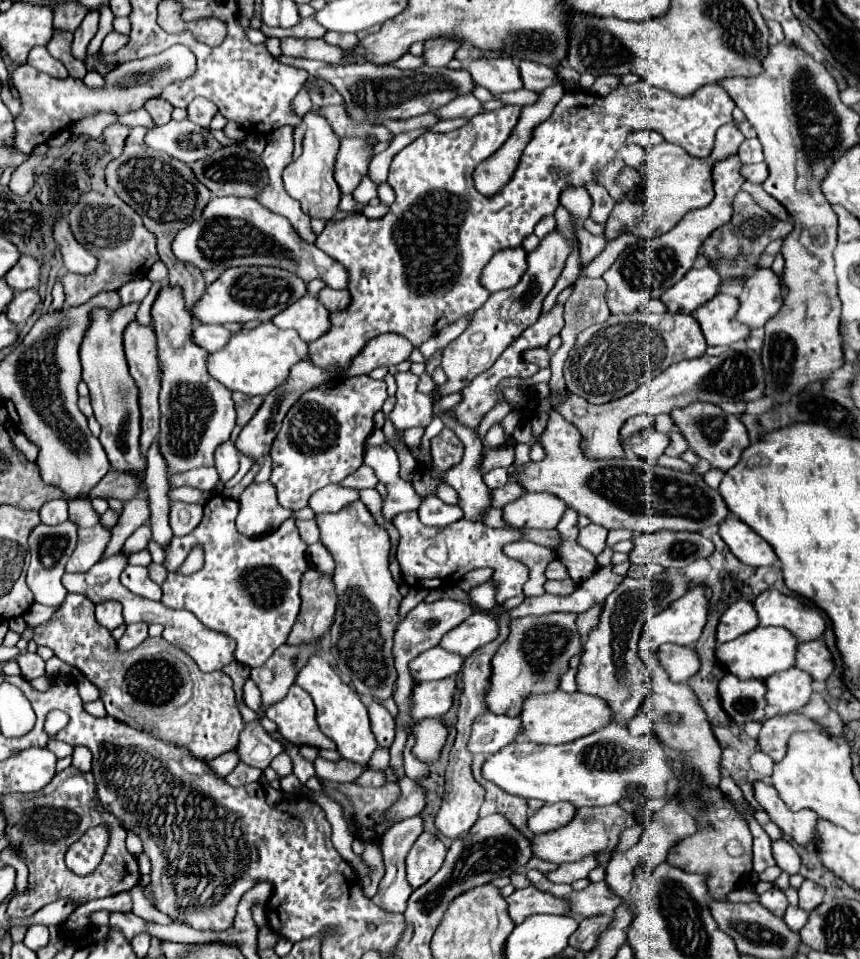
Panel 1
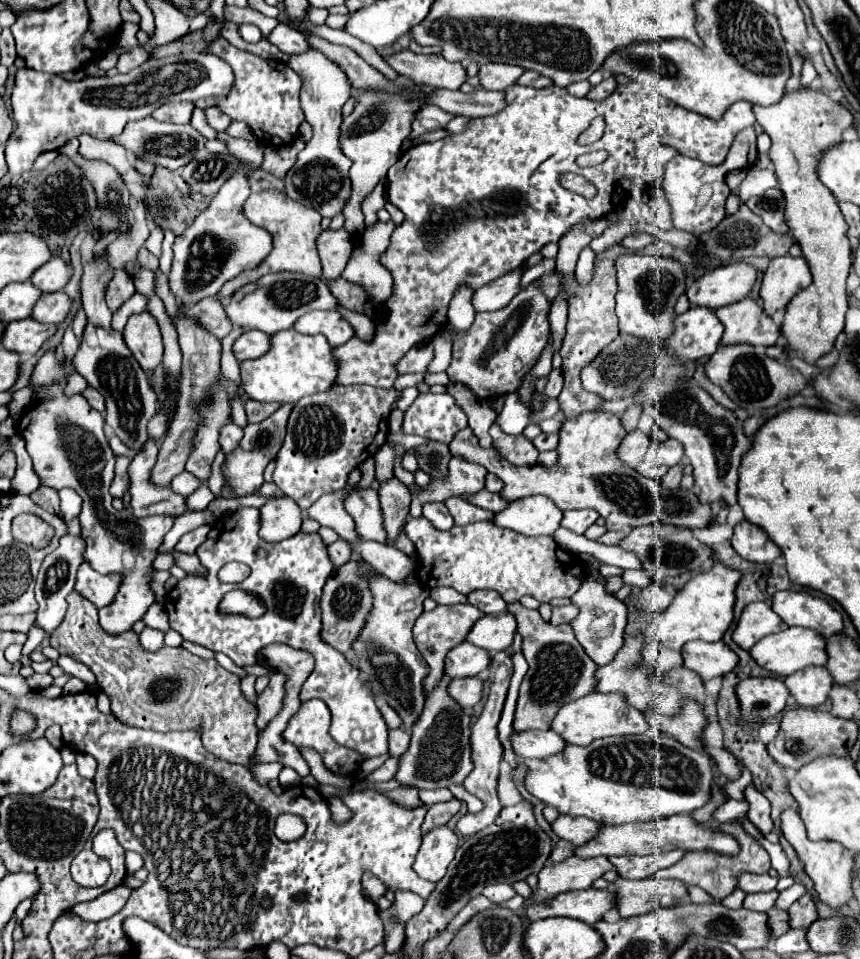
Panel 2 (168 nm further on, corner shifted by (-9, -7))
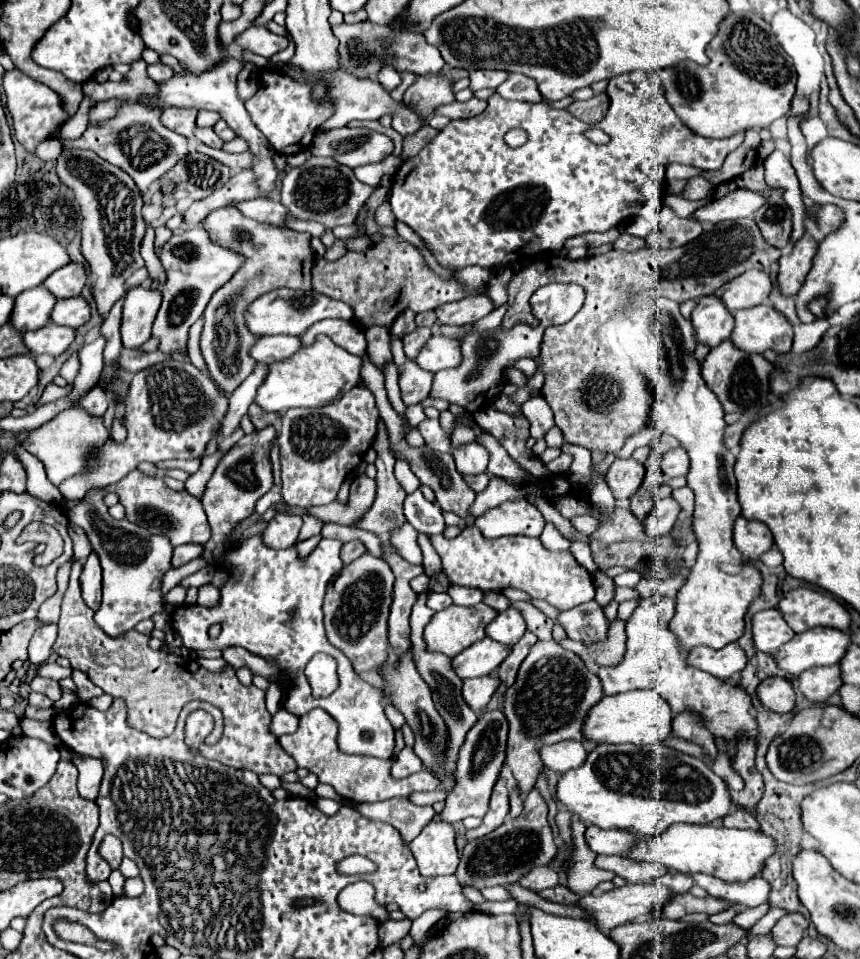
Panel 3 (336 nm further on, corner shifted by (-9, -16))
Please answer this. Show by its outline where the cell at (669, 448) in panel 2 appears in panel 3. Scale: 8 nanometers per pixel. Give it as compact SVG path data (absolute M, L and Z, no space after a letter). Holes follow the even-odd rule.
M684 448L670 450L670 452L664 456L662 466L664 466L664 474L666 474L666 476L686 476L686 474L688 474L688 468L690 468L688 452L686 452Z

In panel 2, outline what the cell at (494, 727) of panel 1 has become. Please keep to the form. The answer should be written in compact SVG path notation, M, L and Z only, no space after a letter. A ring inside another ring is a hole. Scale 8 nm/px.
M512 731L510 735L512 749L522 759L544 759L552 753L564 749L564 741L554 731Z

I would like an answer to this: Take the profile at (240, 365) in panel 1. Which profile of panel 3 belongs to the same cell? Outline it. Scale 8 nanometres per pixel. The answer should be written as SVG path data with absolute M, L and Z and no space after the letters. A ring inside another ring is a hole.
M320 336L316 344L302 346L296 354L286 360L270 364L270 374L258 388L256 404L266 412L286 412L290 408L320 408L332 404L344 392L360 384L362 358L348 354L344 348L336 346L330 338Z

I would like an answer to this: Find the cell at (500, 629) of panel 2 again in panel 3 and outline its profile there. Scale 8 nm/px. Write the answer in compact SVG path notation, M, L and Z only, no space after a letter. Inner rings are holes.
M508 608L504 612L500 612L488 626L486 626L486 636L502 642L506 646L514 646L522 632L526 630L526 622L522 618L522 614L516 608Z

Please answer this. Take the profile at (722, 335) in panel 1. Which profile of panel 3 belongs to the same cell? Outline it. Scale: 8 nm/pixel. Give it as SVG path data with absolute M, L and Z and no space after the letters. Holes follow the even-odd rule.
M770 304L736 310L736 328L732 332L732 342L746 352L774 350L776 354L786 354L792 348L792 324Z

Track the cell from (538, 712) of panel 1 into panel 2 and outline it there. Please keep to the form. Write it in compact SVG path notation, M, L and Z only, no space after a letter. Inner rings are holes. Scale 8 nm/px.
M588 693L582 699L566 703L556 719L552 721L552 731L556 731L566 743L570 745L588 745L596 739L610 737L610 735L632 735L632 733L646 733L650 729L646 715L634 707L628 707L626 699L620 693Z

